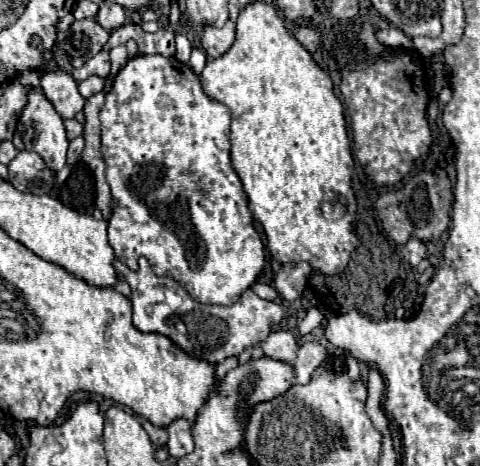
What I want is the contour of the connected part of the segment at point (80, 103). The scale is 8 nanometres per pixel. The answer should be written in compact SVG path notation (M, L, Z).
M64 71L44 73L40 87L62 119L74 119L74 115L84 109L86 99L78 93L78 85L70 73Z

